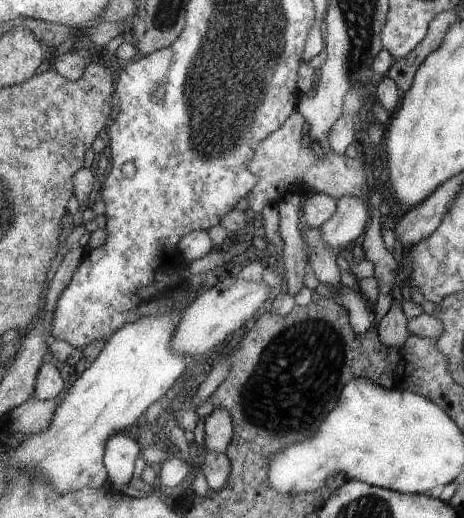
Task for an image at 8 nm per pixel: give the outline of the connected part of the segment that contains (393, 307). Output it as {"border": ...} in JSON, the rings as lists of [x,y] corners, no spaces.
{"border":[[[397,300],[391,301],[387,314],[378,321],[379,326],[376,332],[380,341],[384,345],[393,346],[393,348],[400,351],[403,344],[405,344],[405,340],[407,340],[407,336],[409,336],[406,330],[407,322],[408,320],[402,312],[401,303]]]}

